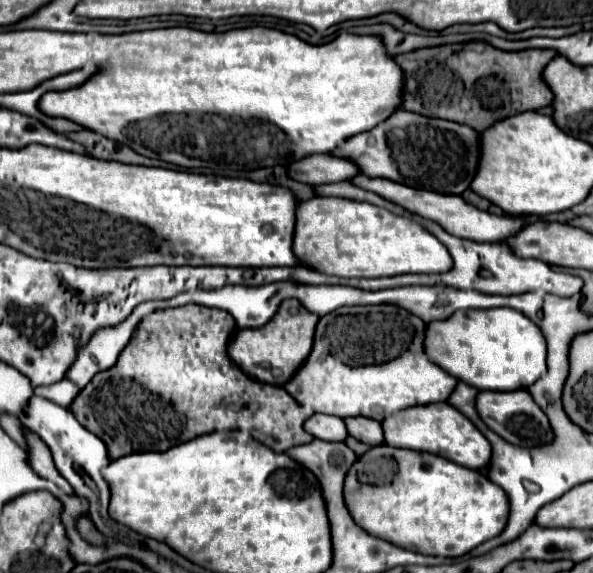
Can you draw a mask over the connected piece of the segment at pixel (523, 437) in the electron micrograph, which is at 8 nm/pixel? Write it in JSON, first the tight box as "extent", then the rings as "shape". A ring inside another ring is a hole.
{"extent":[476,389,554,447],"shape":[[[526,389],[520,391],[478,391],[476,395],[476,411],[480,419],[502,439],[520,447],[538,447],[546,445],[554,439],[548,417],[534,403]]]}

